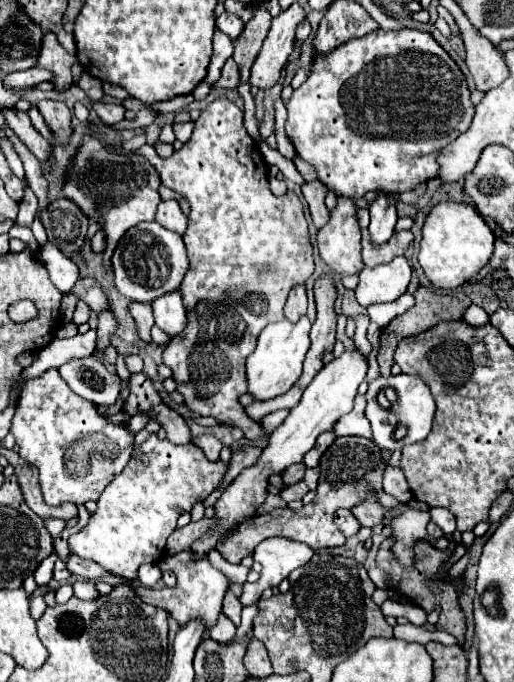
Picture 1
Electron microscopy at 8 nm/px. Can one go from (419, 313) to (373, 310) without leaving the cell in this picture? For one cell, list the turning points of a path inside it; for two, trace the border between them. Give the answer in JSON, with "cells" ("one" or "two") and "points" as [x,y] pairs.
{"cells":"two","points":[[383,328],[396,316],[402,315],[407,309],[411,309],[415,305],[413,294]]}

